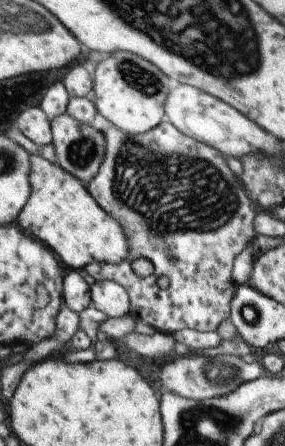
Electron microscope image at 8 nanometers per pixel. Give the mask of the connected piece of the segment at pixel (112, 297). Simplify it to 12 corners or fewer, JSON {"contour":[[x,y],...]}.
{"contour":[[113,280],[90,286],[92,305],[111,318],[130,312],[127,289]]}

